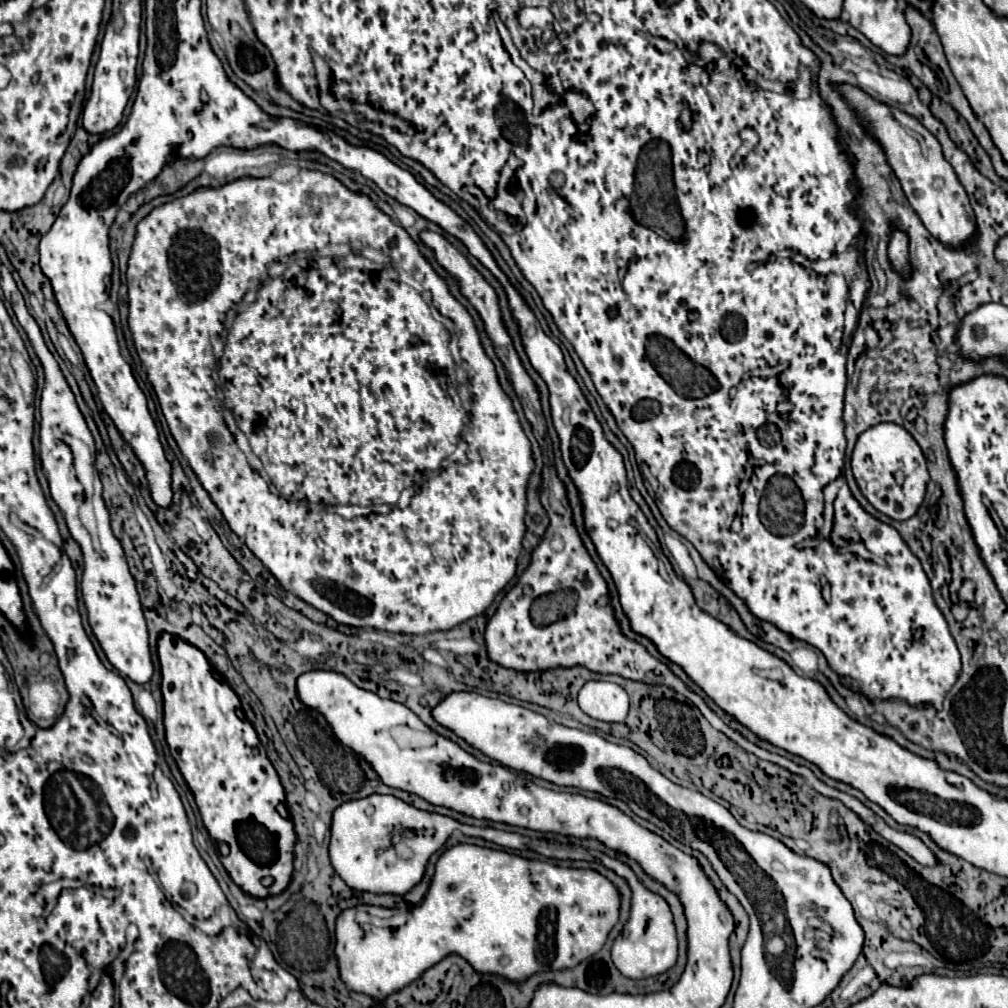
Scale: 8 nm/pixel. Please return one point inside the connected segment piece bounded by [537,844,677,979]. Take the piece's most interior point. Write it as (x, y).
(647, 946)

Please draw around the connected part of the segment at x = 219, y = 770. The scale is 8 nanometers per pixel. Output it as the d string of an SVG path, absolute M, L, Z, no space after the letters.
M161 634L159 638L159 660L161 660L161 692L165 708L165 734L187 786L191 788L195 802L199 806L203 824L211 840L227 842L231 854L221 856L221 862L233 882L247 894L255 898L269 898L281 894L293 878L293 858L295 858L295 828L293 822L277 812L279 804L285 804L285 790L281 780L271 766L251 722L241 712L241 702L227 682L215 676L213 666L207 662L205 654L175 638L171 634Z

